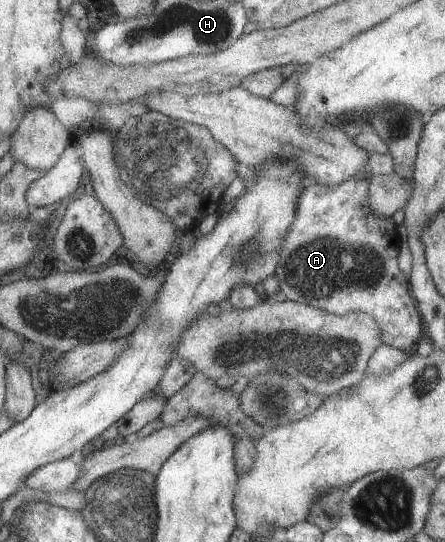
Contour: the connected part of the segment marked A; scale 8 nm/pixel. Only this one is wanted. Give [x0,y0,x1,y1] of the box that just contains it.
[273,172,422,353]

